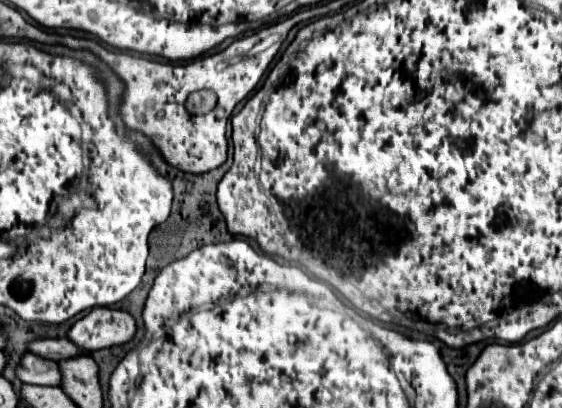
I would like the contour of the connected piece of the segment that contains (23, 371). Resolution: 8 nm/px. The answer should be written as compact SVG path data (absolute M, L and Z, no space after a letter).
M24 353L20 357L20 365L16 367L16 377L22 383L30 385L60 385L58 363L42 359L32 353Z

